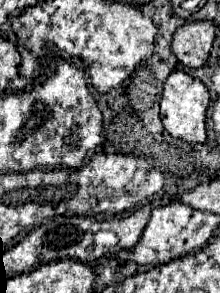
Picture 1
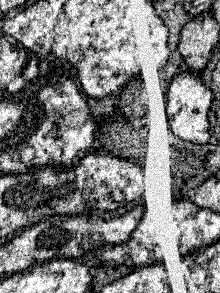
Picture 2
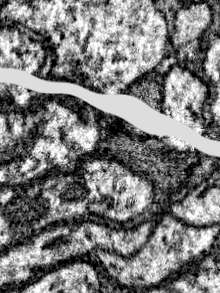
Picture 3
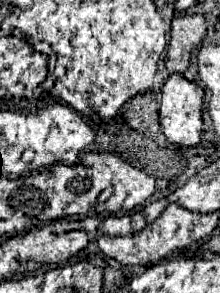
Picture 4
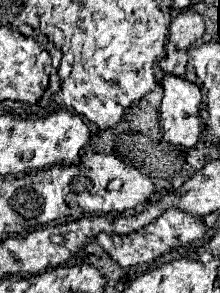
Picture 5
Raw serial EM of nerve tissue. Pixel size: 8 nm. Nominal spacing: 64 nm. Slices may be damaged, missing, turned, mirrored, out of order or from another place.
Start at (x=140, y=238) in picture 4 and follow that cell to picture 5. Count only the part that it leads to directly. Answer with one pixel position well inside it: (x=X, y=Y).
(x=170, y=231)

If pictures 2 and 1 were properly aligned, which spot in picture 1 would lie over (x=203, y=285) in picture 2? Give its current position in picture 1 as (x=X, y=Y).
(x=198, y=285)

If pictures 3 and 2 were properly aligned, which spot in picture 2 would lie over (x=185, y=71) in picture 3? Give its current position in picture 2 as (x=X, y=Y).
(x=189, y=79)

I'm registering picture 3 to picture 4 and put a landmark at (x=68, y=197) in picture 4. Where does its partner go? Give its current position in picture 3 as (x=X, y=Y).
(x=66, y=203)

